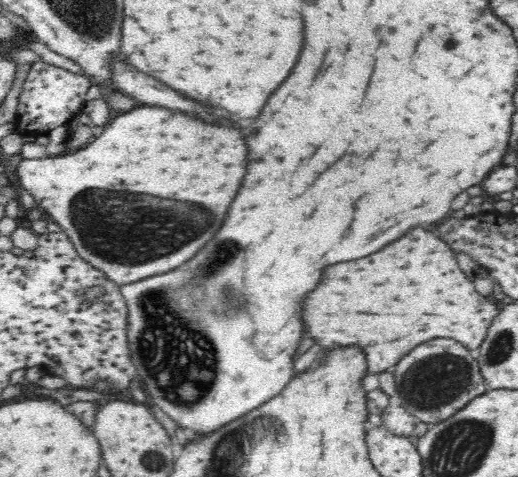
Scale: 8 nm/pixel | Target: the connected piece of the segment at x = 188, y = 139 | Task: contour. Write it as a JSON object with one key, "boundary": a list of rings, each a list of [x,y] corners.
{"boundary":[[[157,106],[135,108],[111,120],[105,128],[107,130],[95,142],[69,156],[20,160],[16,174],[21,186],[33,196],[36,206],[42,209],[48,220],[60,225],[71,239],[75,251],[87,263],[103,271],[117,284],[131,284],[181,266],[183,262],[191,260],[191,256],[195,256],[199,248],[203,248],[207,240],[211,240],[211,236],[199,236],[183,244],[179,250],[157,260],[133,266],[119,264],[93,254],[83,244],[79,230],[75,228],[73,220],[69,220],[69,200],[75,200],[89,188],[125,190],[161,198],[171,198],[171,194],[175,194],[173,200],[193,200],[199,202],[199,212],[211,212],[213,222],[205,232],[215,234],[221,228],[223,218],[227,216],[231,200],[237,196],[243,176],[247,174],[247,144],[237,128],[213,126],[203,120],[195,120],[191,116]]]}

